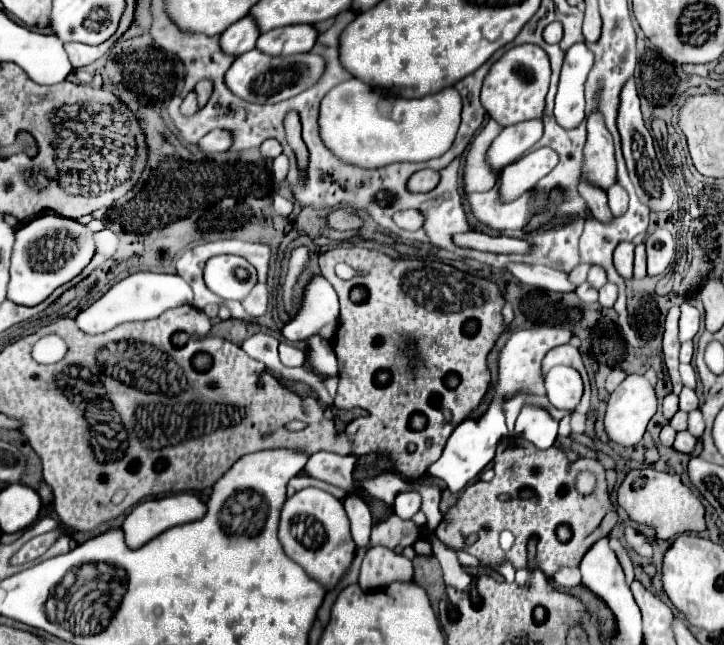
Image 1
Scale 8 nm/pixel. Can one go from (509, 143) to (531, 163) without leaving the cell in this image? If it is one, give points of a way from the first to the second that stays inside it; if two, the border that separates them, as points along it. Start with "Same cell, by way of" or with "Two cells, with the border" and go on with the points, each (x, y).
Two cells, with the border (498, 178), (506, 166), (517, 162), (525, 153), (534, 148)

